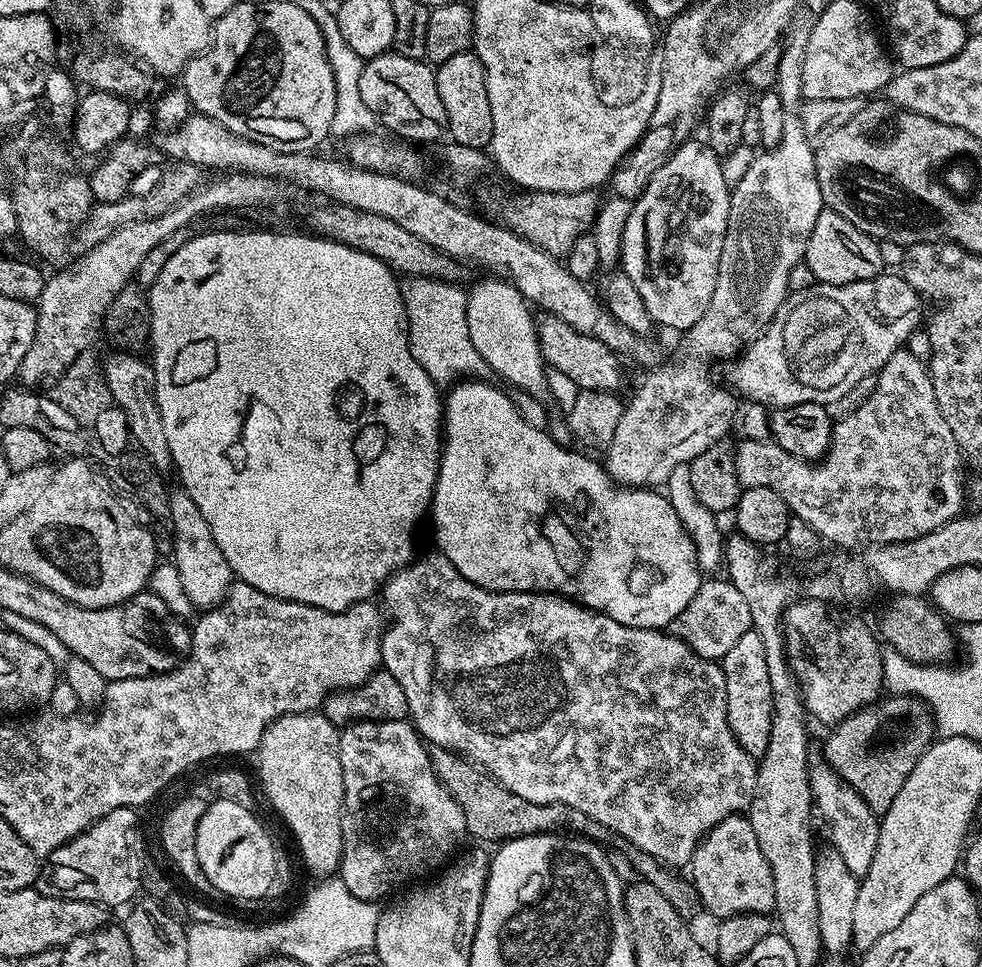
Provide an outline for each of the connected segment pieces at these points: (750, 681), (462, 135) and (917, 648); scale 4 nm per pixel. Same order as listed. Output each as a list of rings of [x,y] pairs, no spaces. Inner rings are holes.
[[[751,628],[740,636],[729,653],[722,659],[724,677],[726,678],[726,718],[730,730],[736,736],[736,740],[754,758],[766,754],[766,746],[770,746],[770,726],[772,725],[772,683],[770,673],[766,670],[766,650],[762,644],[761,636]]]
[[[475,51],[454,54],[435,69],[438,98],[446,106],[448,136],[455,143],[471,148],[487,149],[492,143],[494,118],[490,114],[490,94],[486,94],[486,74]]]
[[[900,594],[885,606],[878,632],[887,647],[910,658],[915,664],[942,664],[951,661],[952,651],[958,648],[957,637],[948,627],[950,624],[946,617],[923,595]]]

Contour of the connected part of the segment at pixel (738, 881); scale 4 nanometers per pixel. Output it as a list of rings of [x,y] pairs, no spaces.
[[[747,815],[728,816],[711,828],[694,850],[691,868],[690,882],[696,887],[705,913],[708,911],[715,918],[723,918],[747,912],[773,911],[774,878],[766,858],[762,858],[754,826],[750,826]]]

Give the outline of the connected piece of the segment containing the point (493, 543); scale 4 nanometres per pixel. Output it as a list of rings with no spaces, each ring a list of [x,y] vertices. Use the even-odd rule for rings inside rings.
[[[484,382],[453,383],[442,400],[442,447],[430,509],[430,521],[436,527],[435,547],[443,556],[450,558],[454,570],[458,570],[462,578],[474,582],[474,586],[482,586],[491,592],[563,594],[585,608],[593,608],[596,612],[614,618],[614,622],[622,622],[622,626],[667,629],[672,620],[690,604],[702,583],[694,542],[690,534],[686,534],[678,514],[674,514],[674,506],[670,506],[667,495],[651,488],[625,488],[617,484],[599,459],[591,460],[583,456],[584,452],[580,450],[568,452],[572,450],[554,442],[543,427],[535,428],[502,389],[480,383]]]

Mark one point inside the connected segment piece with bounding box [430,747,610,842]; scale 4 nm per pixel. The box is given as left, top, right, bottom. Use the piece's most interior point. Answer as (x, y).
(492, 813)

